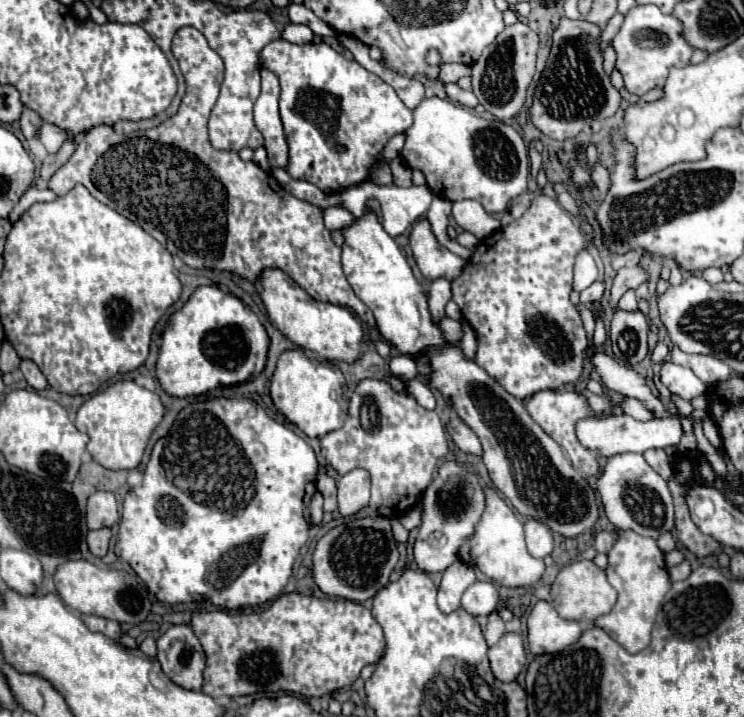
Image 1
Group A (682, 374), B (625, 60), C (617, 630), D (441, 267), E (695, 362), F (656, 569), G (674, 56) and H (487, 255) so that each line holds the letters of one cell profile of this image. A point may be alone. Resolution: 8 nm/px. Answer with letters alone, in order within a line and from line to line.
A
B G
C F
D
E
H

